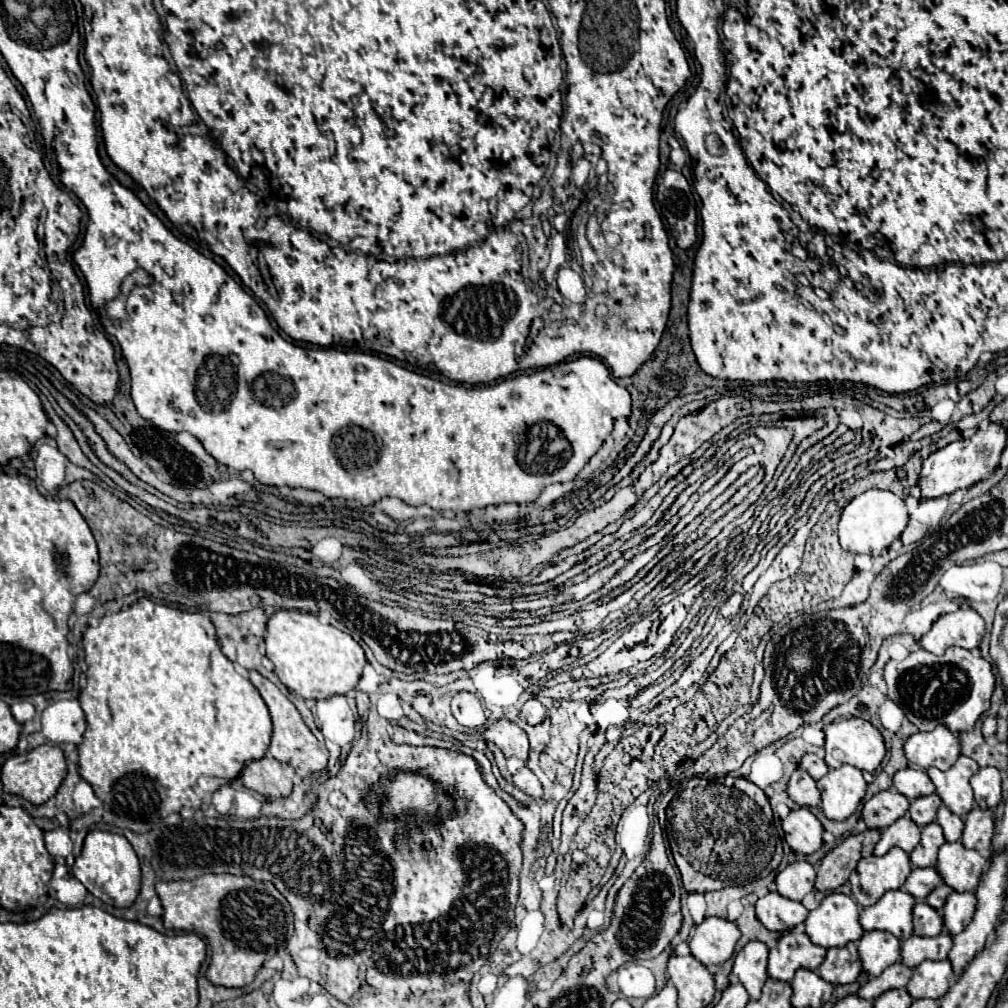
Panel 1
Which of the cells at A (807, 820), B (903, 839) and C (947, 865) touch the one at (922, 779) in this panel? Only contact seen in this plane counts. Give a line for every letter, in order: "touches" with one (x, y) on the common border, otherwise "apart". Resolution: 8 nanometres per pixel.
A: apart
B: apart
C: apart

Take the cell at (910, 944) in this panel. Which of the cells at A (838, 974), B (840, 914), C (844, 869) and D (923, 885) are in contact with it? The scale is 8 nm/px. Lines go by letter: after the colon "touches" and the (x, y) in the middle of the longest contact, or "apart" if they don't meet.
A: apart
B: apart
C: apart
D: apart

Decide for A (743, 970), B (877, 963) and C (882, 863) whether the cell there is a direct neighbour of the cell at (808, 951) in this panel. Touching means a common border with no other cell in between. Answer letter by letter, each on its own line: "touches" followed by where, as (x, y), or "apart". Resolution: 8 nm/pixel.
A: touches (766, 965)
B: apart
C: apart

